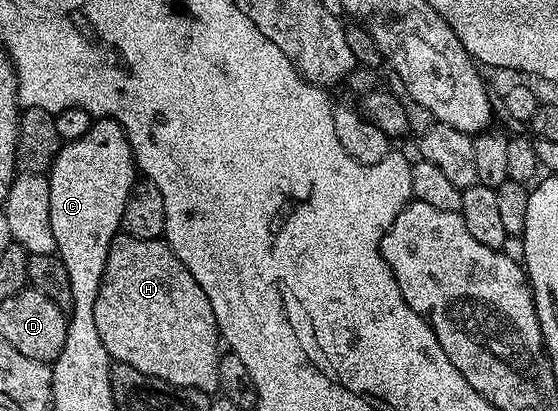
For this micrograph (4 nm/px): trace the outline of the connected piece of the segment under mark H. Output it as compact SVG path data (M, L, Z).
M127 234L117 235L108 248L98 302L94 302L94 322L98 322L98 334L102 334L102 342L115 363L134 366L134 370L165 380L175 388L193 388L209 394L219 389L222 337L210 298L206 298L206 290L202 290L194 274L190 274L175 250L163 239L143 240Z

